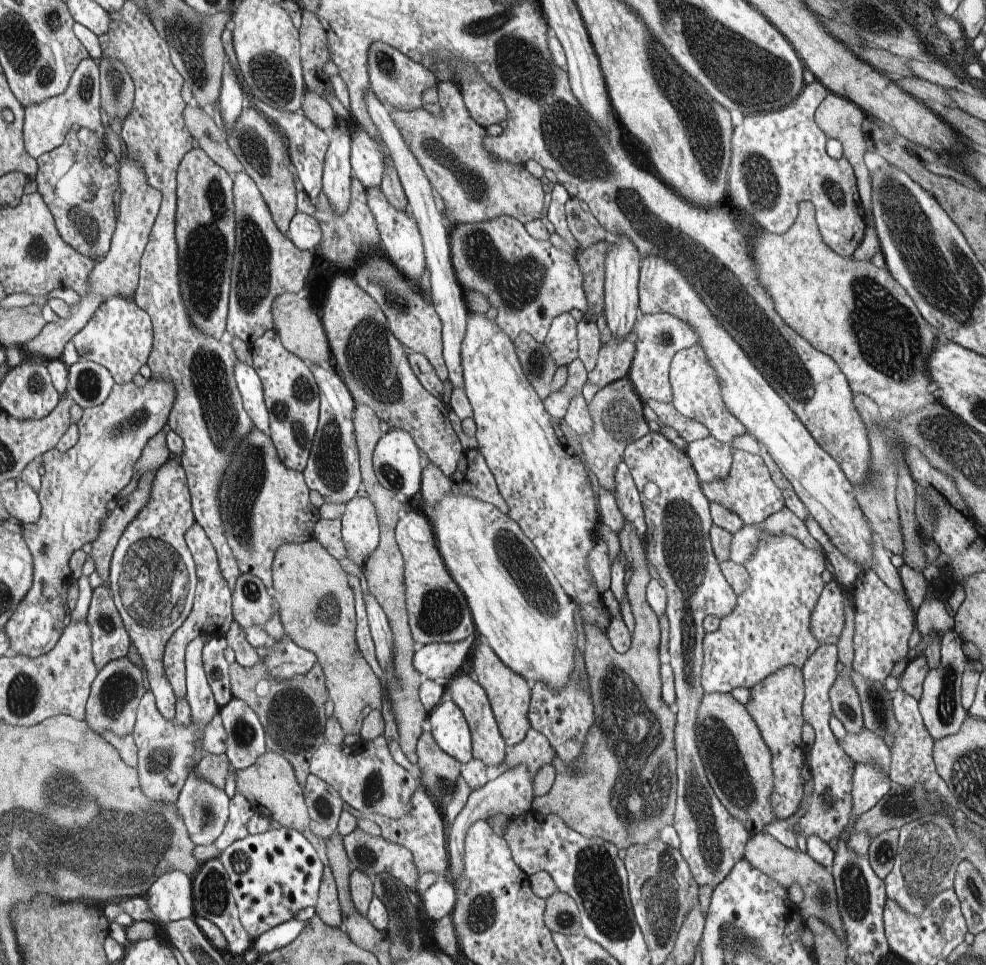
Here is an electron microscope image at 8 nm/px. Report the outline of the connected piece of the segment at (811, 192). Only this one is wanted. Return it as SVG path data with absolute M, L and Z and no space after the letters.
M810 78L790 105L745 115L742 124L733 128L731 162L727 168L726 202L734 206L737 214L750 215L758 228L777 235L787 233L795 224L800 208L812 203L822 240L836 254L848 258L853 256L864 238L867 218L852 165L844 157L834 159L828 155L828 138L815 121L817 106L820 106L829 92L822 83Z

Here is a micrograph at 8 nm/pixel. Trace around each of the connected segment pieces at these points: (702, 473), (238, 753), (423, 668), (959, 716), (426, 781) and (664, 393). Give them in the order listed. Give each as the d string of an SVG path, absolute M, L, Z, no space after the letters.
M712 435L692 441L685 450L702 482L723 480L725 482L734 464L732 446Z
M233 698L218 712L227 731L224 754L236 770L252 766L267 752L266 728L259 715L242 699Z
M477 634L455 643L428 643L416 652L413 665L420 671L422 678L452 680L458 675L464 662L472 654Z
M953 628L943 633L940 662L936 668L930 669L925 674L926 678L923 680L923 691L918 700L918 708L923 723L934 740L956 734L969 714L961 703L961 682L968 663L968 658L962 651L962 644L962 638Z
M430 730L424 731L423 736L420 737L417 754L419 755L417 765L421 768L420 778L423 780L423 788L431 792L436 802L447 806L452 800L454 784L460 776L459 759L452 758L452 755L442 750Z
M656 313L640 318L639 324L636 325L636 336L638 336L638 341L635 343L636 352L627 374L632 388L639 395L642 403L650 399L670 403L673 399L669 381L671 360L678 351L690 348L699 342L697 330L684 322L684 319L670 313Z

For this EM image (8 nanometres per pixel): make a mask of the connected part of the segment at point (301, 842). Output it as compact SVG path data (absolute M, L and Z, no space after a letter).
M281 827L270 828L254 836L245 836L222 851L219 858L229 876L229 891L236 903L240 922L253 939L293 919L299 910L318 904L320 886L322 886L320 878L323 878L322 872L325 870L322 868L325 868L325 864L320 862L314 847L315 845L310 844L300 831Z

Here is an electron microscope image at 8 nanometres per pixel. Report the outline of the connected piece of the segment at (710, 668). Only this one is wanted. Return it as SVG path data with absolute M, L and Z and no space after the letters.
M764 534L755 554L743 565L750 575L748 586L738 594L735 609L727 617L720 616L719 627L714 632L706 633L703 641L701 684L708 694L731 693L739 687L751 689L769 674L786 665L802 668L808 657L819 647L818 641L812 636L809 622L812 609L825 585L822 572L829 568L824 554L806 548L793 536Z

